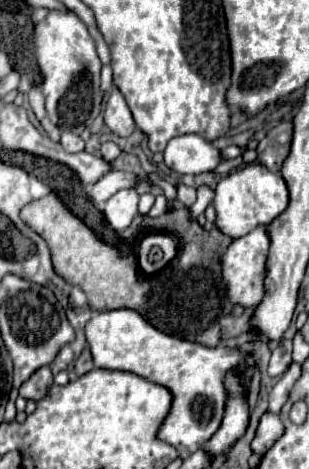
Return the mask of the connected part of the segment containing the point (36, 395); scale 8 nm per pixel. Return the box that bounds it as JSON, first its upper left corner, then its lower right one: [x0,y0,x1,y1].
[20,366,54,402]

